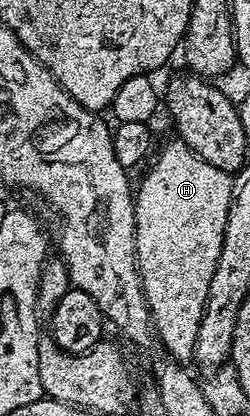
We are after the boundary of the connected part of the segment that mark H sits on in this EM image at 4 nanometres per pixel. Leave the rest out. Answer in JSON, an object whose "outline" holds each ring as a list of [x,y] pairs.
{"outline":[[[172,140],[167,147],[154,159],[155,164],[151,172],[144,178],[143,184],[138,185],[135,200],[135,258],[139,262],[139,278],[143,282],[143,291],[147,297],[147,303],[151,309],[151,321],[155,323],[155,333],[158,341],[163,342],[162,349],[170,354],[178,362],[187,364],[195,357],[195,345],[197,344],[197,334],[201,332],[201,320],[203,319],[203,309],[207,306],[210,285],[213,284],[213,274],[217,272],[217,262],[221,260],[221,246],[225,240],[225,224],[229,216],[231,207],[231,187],[233,185],[232,175],[221,172],[221,168],[213,168],[201,156],[192,152],[184,142]]]}

